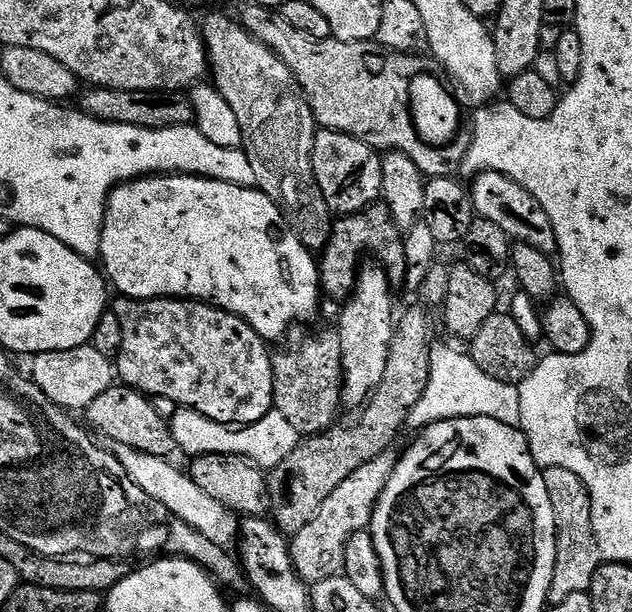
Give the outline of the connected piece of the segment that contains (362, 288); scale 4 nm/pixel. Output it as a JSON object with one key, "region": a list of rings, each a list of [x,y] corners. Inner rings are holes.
{"region":[[[378,263],[360,267],[355,277],[355,290],[342,305],[337,331],[341,342],[342,407],[359,410],[366,405],[381,377],[385,375],[385,362],[389,362],[389,346],[395,333],[396,321],[391,320],[391,295],[393,289],[387,273]]]}

